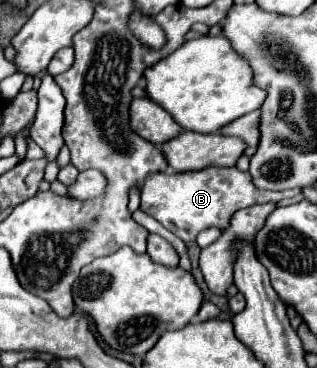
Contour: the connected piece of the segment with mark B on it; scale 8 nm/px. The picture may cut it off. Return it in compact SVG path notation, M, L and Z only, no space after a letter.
M202 168L202 170L190 170L190 172L154 172L146 178L146 182L140 186L140 210L148 216L156 218L164 228L174 232L180 240L194 242L196 236L204 228L226 228L230 224L230 218L240 208L248 208L262 202L280 202L282 198L292 198L300 194L298 188L294 190L282 190L282 192L270 192L260 190L250 180L248 172L240 172L234 168Z

